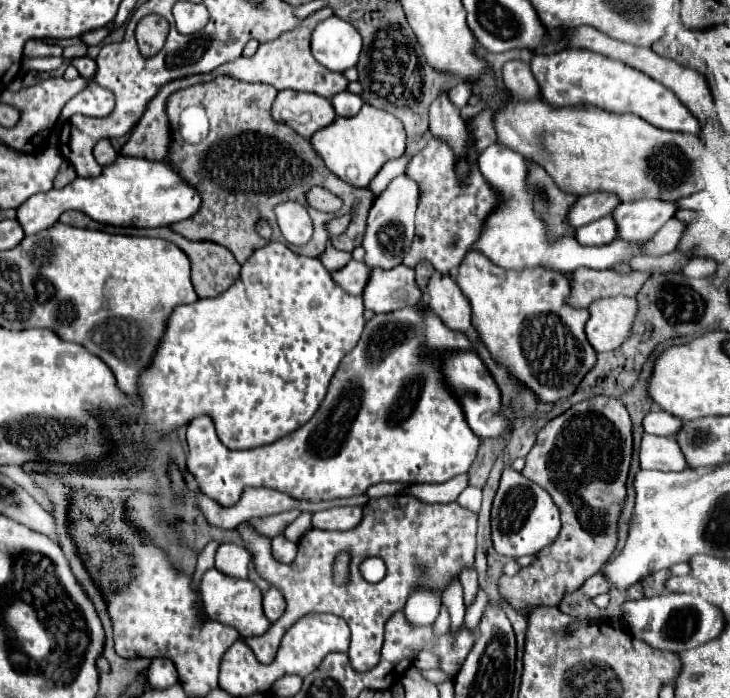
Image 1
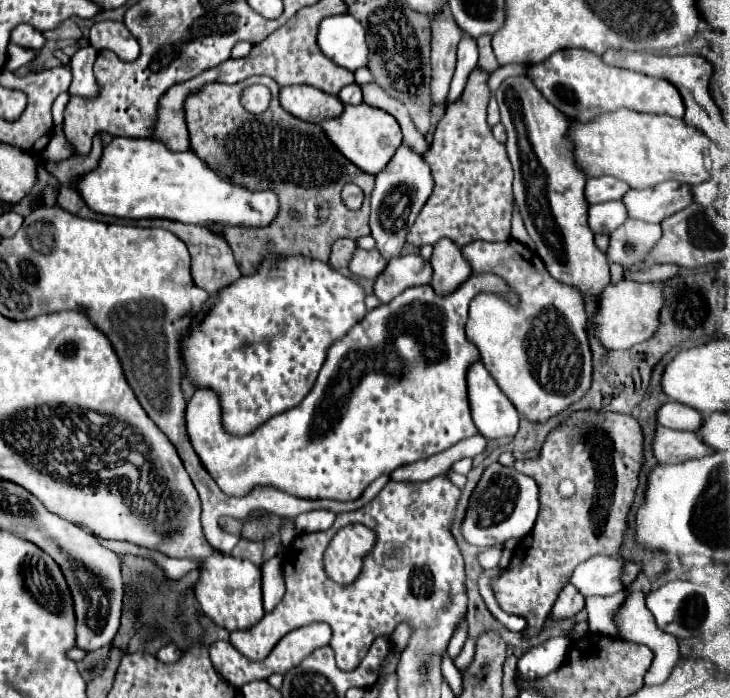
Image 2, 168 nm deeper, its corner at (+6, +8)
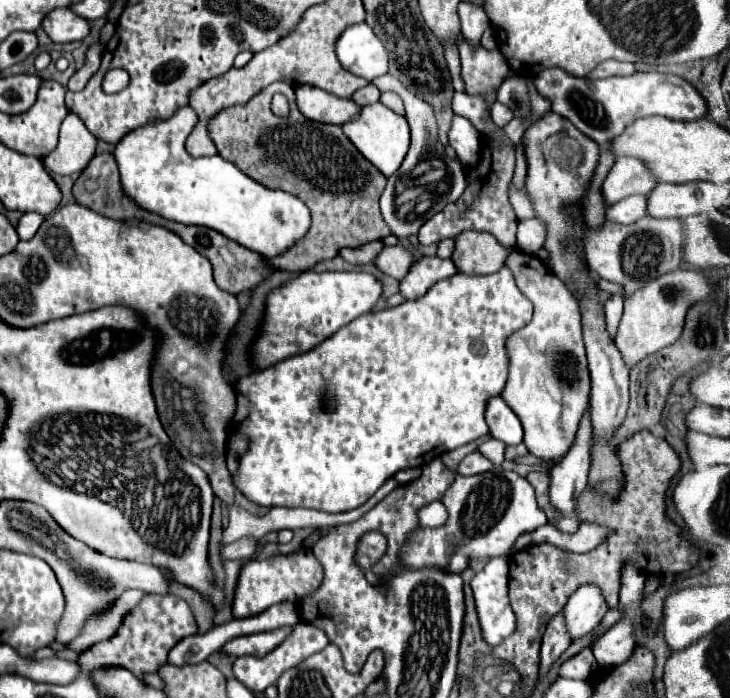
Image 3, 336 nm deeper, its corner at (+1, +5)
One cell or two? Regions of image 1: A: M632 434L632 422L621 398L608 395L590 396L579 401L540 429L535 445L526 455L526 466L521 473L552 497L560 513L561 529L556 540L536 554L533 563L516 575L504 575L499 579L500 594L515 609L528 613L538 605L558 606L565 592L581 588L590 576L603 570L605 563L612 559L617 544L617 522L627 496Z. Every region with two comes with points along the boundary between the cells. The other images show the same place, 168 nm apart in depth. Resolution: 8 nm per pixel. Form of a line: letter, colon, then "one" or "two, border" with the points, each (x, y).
A: one

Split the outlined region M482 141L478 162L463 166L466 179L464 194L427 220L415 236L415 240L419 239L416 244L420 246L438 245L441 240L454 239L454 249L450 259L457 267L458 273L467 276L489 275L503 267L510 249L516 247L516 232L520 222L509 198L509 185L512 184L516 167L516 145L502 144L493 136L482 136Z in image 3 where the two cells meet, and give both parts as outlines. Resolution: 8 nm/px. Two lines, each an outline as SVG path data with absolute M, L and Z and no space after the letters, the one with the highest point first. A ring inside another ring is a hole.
M482 136L482 148L479 152L478 162L472 165L464 165L466 188L464 194L457 199L456 202L451 202L449 205L445 205L445 208L435 214L433 218L427 220L423 226L421 226L419 232L415 236L417 245L429 246L438 245L438 242L446 239L454 239L461 232L477 231L487 232L495 237L507 249L513 249L516 247L516 232L520 220L517 219L514 213L514 208L511 205L509 198L509 185L512 184L512 178L514 176L516 167L516 145L506 145L495 140L493 136Z
M466 231L454 238L450 259L457 267L458 273L482 276L500 270L509 251L510 249L487 232Z

